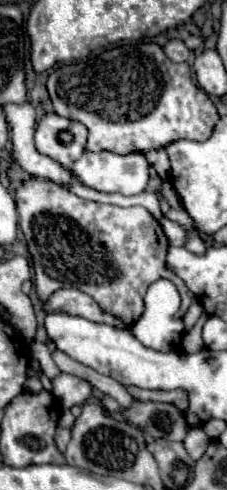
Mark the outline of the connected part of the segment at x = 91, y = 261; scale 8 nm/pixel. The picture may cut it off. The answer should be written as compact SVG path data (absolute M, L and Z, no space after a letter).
M28 178L16 188L16 206L18 206L18 216L20 216L20 230L24 232L24 238L28 242L28 250L32 256L34 278L36 278L34 290L42 304L56 290L76 288L84 294L90 294L102 306L102 310L112 312L114 316L122 318L126 324L134 324L144 312L144 294L148 286L160 278L174 282L182 296L182 306L176 314L178 318L182 318L188 306L192 304L194 294L186 290L186 284L178 276L174 276L174 272L166 268L168 240L158 220L146 208L142 206L120 208L112 204L84 200L62 186L48 182L48 180L40 180L40 178Z

